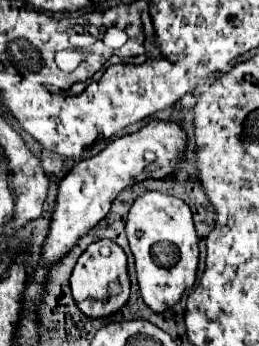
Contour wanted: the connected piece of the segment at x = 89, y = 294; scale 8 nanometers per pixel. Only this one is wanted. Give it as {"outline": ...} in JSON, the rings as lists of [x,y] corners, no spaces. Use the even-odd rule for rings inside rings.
{"outline":[[[102,239],[92,243],[78,259],[72,277],[70,287],[76,305],[86,317],[100,319],[116,313],[130,297],[130,279],[128,279],[128,267],[126,267],[126,253],[110,239]]]}

